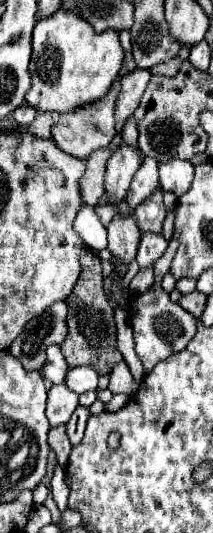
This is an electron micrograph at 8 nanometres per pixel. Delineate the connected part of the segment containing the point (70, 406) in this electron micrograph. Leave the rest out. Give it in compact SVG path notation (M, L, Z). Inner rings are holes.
M64 383L52 385L48 391L48 407L46 407L46 417L50 427L60 427L66 425L78 407L78 395L72 393Z

